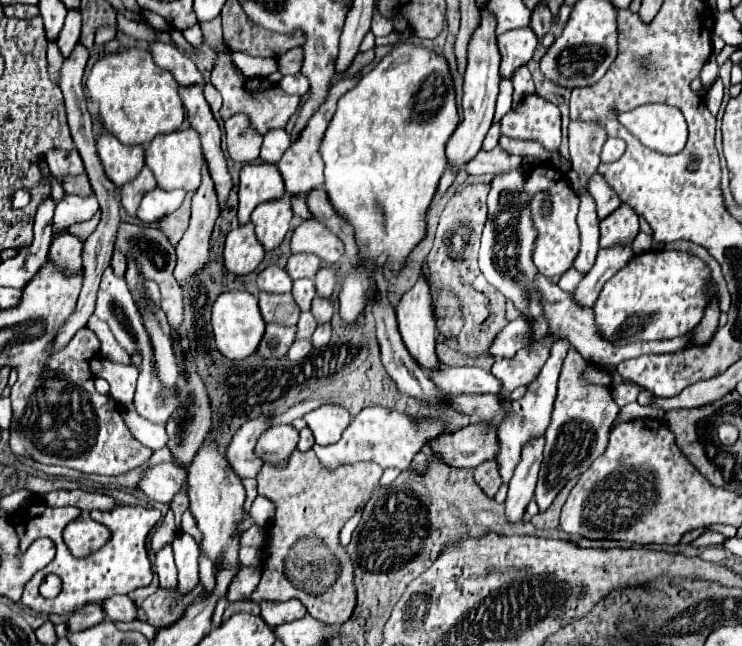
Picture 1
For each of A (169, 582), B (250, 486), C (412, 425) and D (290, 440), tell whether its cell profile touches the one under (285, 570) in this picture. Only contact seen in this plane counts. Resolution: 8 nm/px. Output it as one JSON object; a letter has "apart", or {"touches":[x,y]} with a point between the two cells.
{"A":"apart","B":{"touches":[257,486]},"C":{"touches":[344,464]},"D":{"touches":[282,465]}}

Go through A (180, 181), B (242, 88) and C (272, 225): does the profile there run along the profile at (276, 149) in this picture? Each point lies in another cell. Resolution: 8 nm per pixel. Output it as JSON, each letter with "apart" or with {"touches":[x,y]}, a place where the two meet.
{"A":"apart","B":{"touches":[272,129]},"C":"apart"}

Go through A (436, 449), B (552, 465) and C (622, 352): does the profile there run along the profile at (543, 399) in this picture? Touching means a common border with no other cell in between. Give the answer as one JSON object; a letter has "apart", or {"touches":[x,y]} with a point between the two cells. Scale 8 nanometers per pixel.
{"A":{"touches":[497,442]},"B":{"touches":[556,390]},"C":{"touches":[563,336]}}

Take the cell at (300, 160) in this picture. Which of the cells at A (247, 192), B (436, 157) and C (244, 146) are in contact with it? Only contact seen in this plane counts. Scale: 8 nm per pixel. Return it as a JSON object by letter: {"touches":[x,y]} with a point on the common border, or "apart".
{"A":{"touches":[282,178]},"B":{"touches":[327,128]},"C":"apart"}

